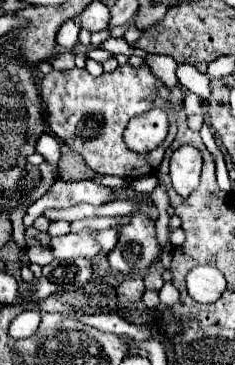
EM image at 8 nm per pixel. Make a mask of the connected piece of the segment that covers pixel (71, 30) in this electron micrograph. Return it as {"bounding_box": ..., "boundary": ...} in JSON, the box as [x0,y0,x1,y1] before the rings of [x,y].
{"bounding_box":[56,17,80,51],"boundary":[[[72,17],[70,21],[64,21],[62,27],[56,33],[56,45],[68,47],[68,51],[74,51],[76,41],[78,41],[78,31],[80,31],[80,19]]]}

